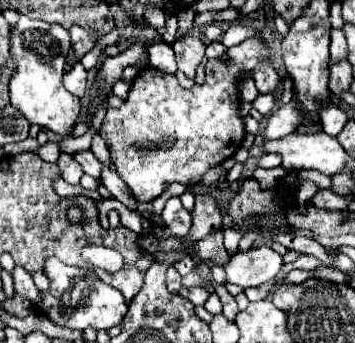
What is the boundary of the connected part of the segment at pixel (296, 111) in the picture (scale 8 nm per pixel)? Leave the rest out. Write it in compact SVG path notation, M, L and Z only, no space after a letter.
M291 100L289 104L281 106L277 112L273 112L269 118L267 118L267 124L265 124L265 138L267 140L279 140L291 132L295 132L293 128L297 126L299 118L303 116L301 114L301 108L297 108L299 104L295 104L295 100Z

